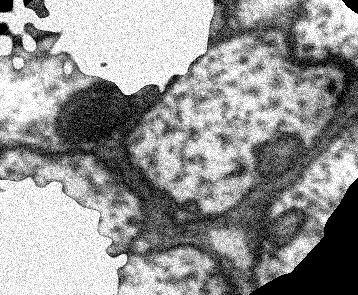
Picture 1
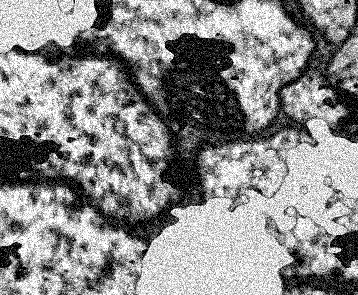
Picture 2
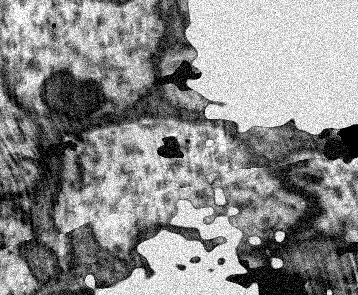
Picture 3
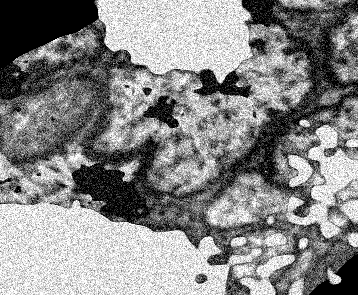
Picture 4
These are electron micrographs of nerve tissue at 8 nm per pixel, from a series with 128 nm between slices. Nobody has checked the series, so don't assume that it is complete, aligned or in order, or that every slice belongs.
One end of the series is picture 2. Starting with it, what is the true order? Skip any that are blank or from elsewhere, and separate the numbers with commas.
2, 1, 3, 4

